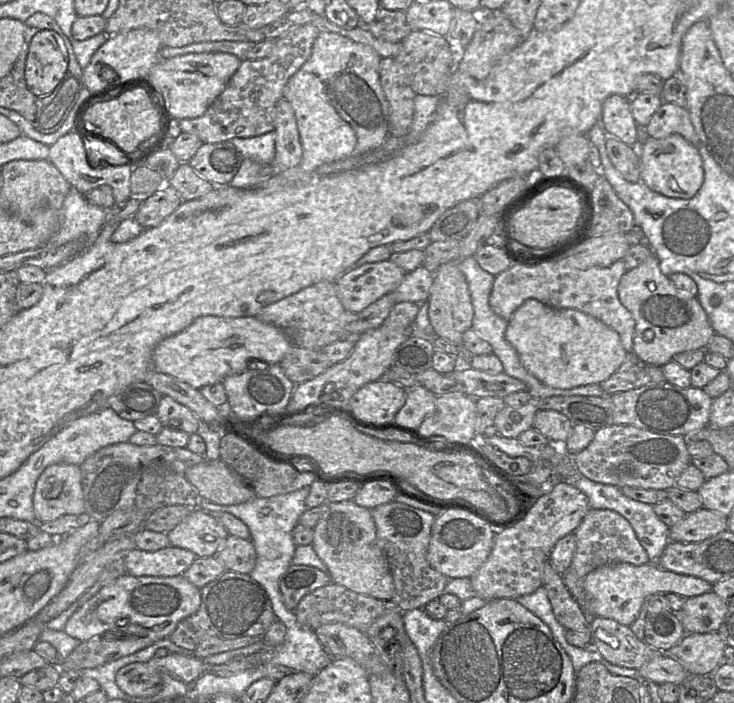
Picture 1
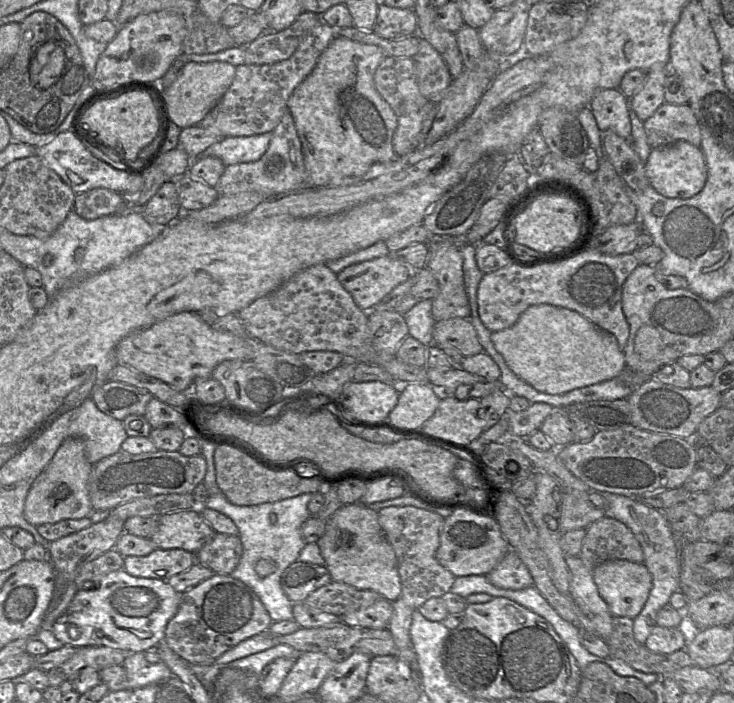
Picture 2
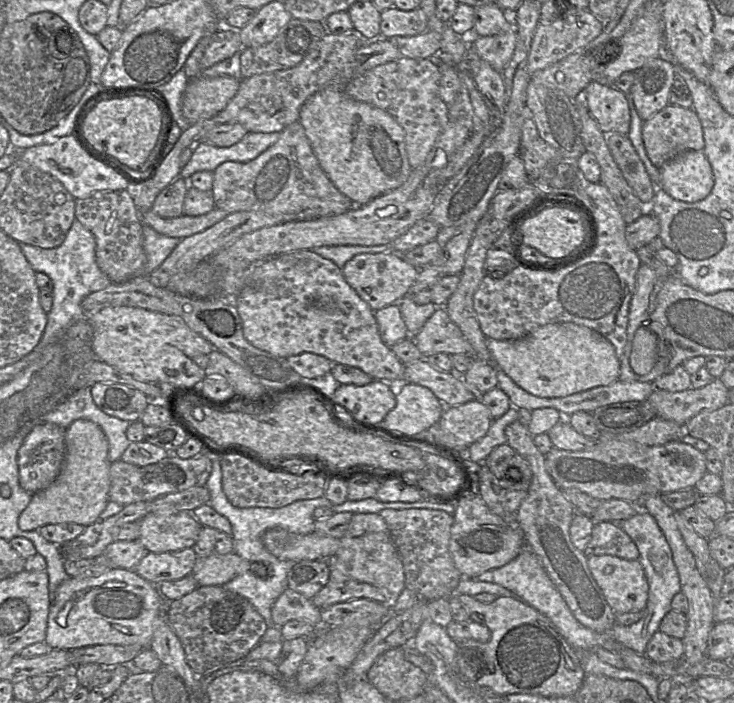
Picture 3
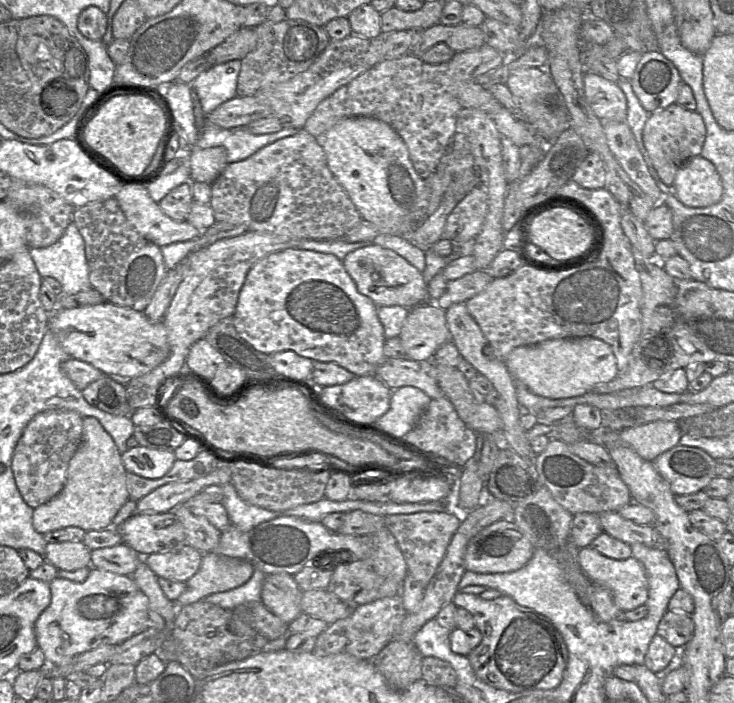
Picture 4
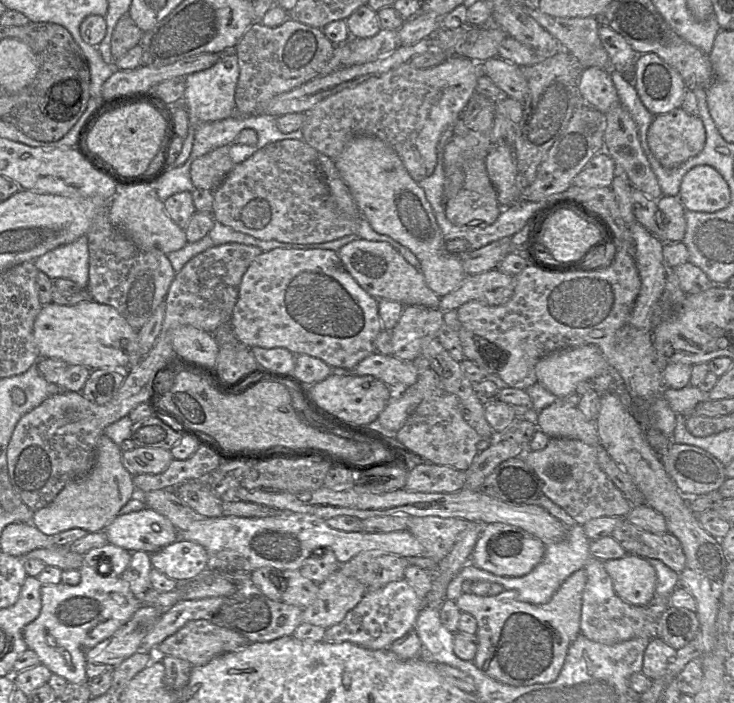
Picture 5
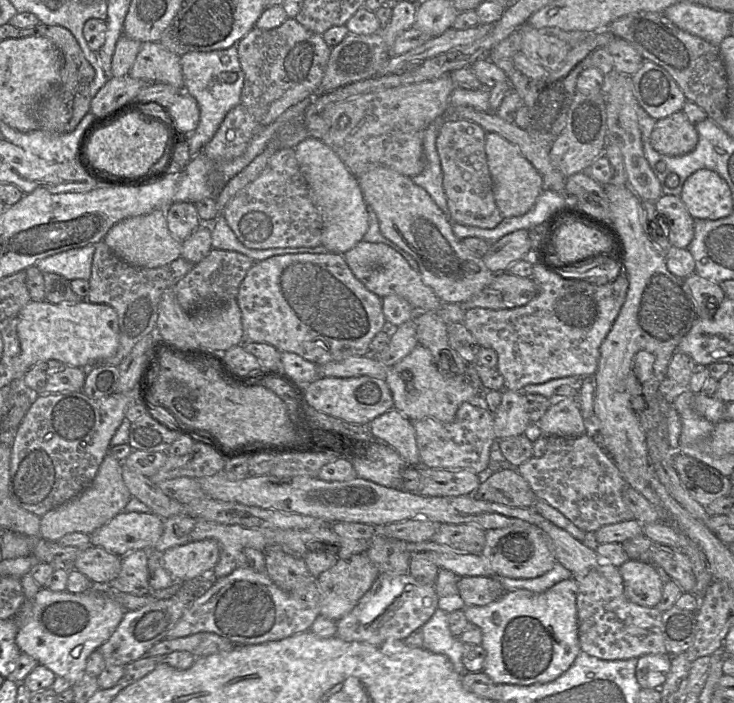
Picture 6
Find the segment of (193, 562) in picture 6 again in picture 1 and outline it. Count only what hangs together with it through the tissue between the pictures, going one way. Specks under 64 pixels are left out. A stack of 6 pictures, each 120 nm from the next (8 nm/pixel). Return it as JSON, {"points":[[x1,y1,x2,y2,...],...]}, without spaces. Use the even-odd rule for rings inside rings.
{"points":[[169,546,155,552,133,549,124,558,126,574,134,577,181,576,197,557,189,550]]}

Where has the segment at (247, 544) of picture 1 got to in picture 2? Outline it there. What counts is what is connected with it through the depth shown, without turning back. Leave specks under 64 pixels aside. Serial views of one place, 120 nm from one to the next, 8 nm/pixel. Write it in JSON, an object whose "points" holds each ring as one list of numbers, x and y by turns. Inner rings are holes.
{"points":[[215,533,195,555,196,561,211,569,214,574,230,575,243,553,238,536]]}

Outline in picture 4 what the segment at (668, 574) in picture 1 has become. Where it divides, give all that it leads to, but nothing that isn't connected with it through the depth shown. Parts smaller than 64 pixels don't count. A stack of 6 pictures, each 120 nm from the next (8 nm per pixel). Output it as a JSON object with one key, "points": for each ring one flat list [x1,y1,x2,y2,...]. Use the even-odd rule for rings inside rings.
{"points":[[590,547,578,551,578,560,583,572,592,581,607,588,615,604,622,611,630,611,645,605,648,599,648,581,643,565,633,556,625,560,615,560]]}

